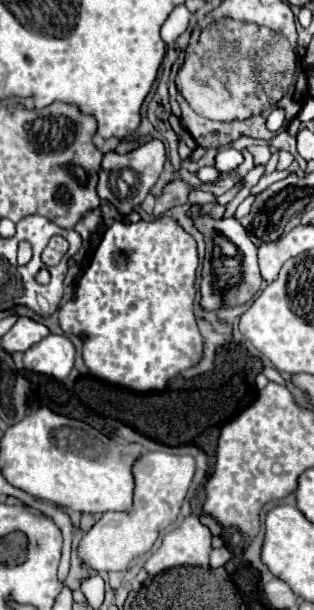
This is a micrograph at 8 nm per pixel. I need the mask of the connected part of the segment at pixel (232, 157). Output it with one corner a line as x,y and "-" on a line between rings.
224,148
224,150
220,150
218,156
216,156
216,168
218,168
220,172
232,172
232,170
236,170
242,162
244,162
244,156
242,156
242,152
238,152
236,148

